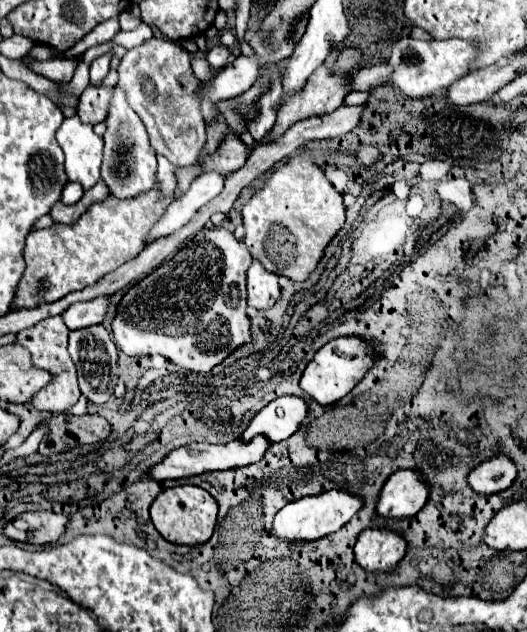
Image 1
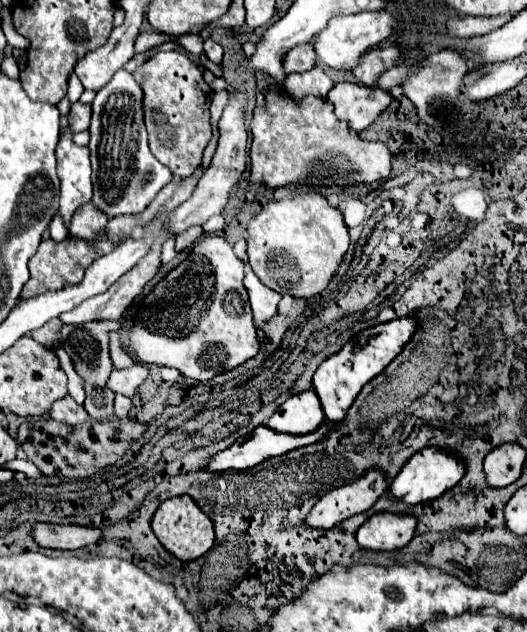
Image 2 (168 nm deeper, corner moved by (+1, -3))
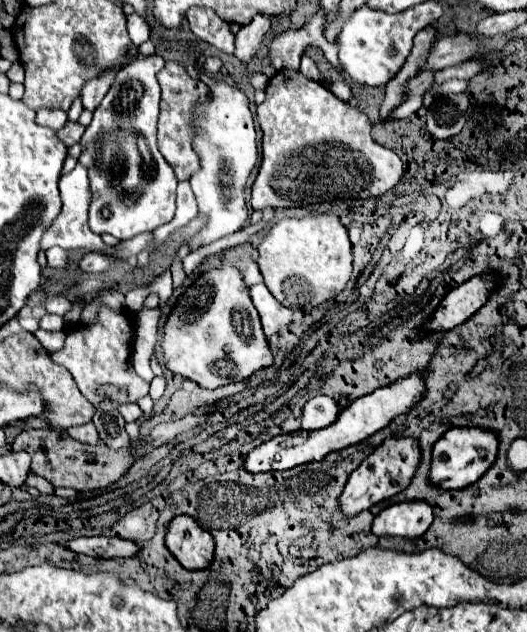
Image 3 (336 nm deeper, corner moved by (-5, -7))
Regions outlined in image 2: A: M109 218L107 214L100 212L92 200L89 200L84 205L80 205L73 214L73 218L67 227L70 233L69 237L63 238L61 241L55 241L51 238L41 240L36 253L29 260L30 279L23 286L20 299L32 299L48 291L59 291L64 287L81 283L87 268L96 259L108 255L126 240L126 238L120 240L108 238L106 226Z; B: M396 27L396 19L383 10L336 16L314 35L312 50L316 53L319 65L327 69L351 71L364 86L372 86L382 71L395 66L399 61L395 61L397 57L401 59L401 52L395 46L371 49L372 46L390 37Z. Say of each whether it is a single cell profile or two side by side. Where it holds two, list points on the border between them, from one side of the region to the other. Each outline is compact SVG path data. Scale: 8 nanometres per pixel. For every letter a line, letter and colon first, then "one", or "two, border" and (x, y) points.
A: two, border (105, 228), (103, 227), (92, 237), (70, 236)
B: two, border (370, 49), (358, 60), (349, 70)

